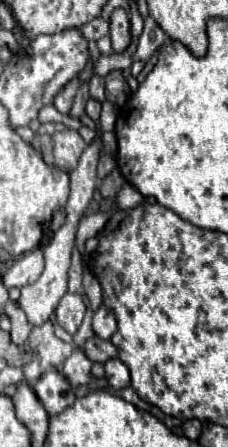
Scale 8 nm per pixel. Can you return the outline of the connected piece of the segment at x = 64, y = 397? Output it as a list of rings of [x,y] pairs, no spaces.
[[[58,370],[46,372],[38,380],[38,384],[36,384],[34,390],[36,390],[36,396],[42,400],[46,412],[50,416],[56,416],[58,412],[62,412],[76,398],[74,392],[72,392],[72,388],[70,388],[70,384],[66,382],[66,378]]]

